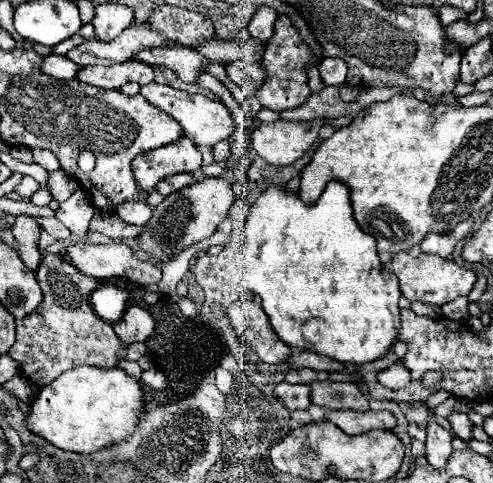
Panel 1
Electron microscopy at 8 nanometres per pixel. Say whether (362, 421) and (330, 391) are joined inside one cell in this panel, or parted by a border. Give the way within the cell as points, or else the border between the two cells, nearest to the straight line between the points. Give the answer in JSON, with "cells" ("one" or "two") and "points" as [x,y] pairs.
{"cells":"two","points":[[331,410],[351,409],[367,411],[370,409]]}

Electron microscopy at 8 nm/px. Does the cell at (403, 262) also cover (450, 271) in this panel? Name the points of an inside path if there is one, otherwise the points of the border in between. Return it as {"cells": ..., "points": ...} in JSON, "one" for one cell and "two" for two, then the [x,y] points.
{"cells":"one","points":[[404,259],[435,271]]}

